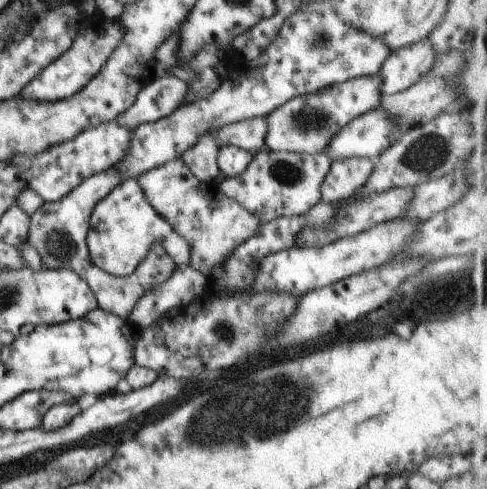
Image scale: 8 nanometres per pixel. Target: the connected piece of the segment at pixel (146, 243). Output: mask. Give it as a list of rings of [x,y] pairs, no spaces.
[[[136,179],[121,180],[107,196],[99,199],[91,211],[88,227],[86,247],[91,262],[111,276],[129,276],[154,243],[160,245],[176,265],[188,264],[190,252],[186,240],[149,206]]]

